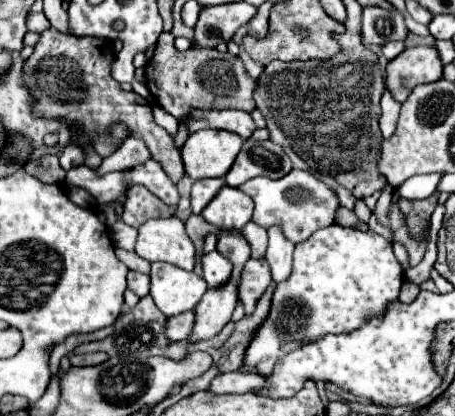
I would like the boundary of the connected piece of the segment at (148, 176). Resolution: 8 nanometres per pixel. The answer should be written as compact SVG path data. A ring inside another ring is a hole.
M147 159L145 163L135 165L135 167L129 167L125 171L127 171L127 175L125 175L125 189L113 201L113 205L123 206L125 199L127 199L127 191L133 185L147 187L153 195L157 195L167 205L177 205L179 203L179 193L177 193L175 183L167 177L167 173L163 171L163 167L155 159Z

